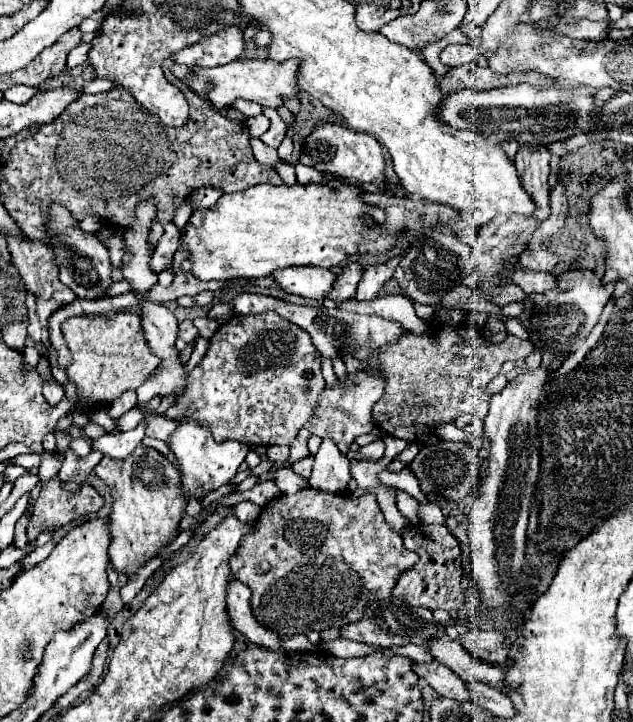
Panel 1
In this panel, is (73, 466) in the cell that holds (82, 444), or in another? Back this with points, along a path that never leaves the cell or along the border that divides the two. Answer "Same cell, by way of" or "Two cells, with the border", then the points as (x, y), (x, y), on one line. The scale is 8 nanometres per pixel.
Two cells, with the border (69, 449), (73, 451), (75, 455), (83, 458), (88, 456), (88, 454), (90, 454), (90, 452), (92, 452), (93, 449)

